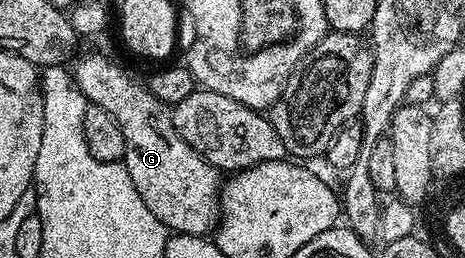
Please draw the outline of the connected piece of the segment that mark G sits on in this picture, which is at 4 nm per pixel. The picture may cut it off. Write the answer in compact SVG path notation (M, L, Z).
M89 52L86 56L79 56L76 57L77 65L71 68L72 80L89 104L107 110L107 114L115 118L125 143L125 169L127 174L131 174L131 182L135 182L135 190L139 190L139 198L147 202L147 210L151 210L151 214L155 214L155 218L159 218L159 222L163 222L163 226L168 228L170 233L208 237L221 219L222 173L214 164L208 164L193 149L193 145L181 137L179 130L175 130L170 105L155 98L155 94L151 94L144 83L136 84L131 77L125 76L124 70L115 61L108 60L101 52Z

